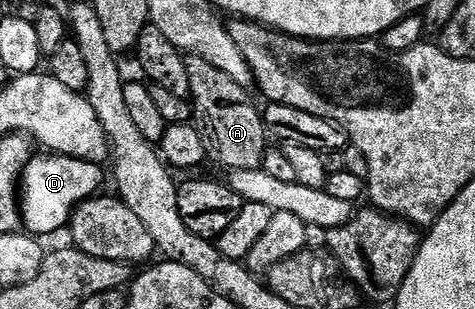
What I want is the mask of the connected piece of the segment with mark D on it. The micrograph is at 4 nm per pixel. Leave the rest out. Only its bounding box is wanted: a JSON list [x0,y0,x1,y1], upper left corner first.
[20,155,104,238]

